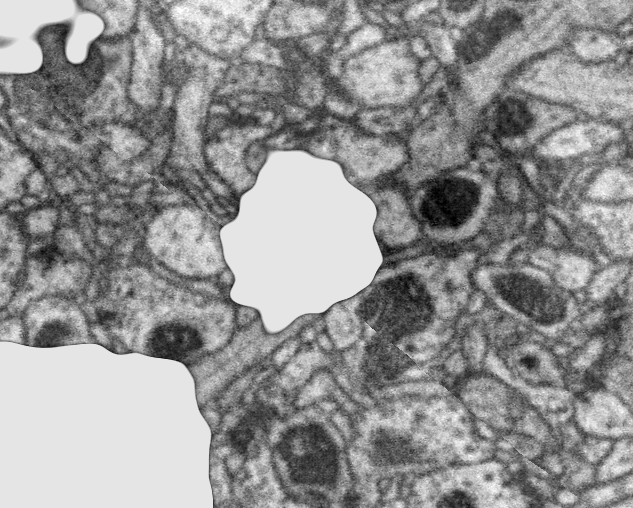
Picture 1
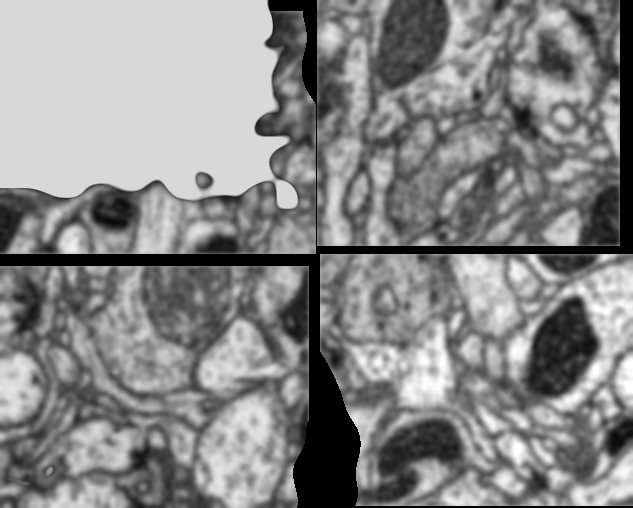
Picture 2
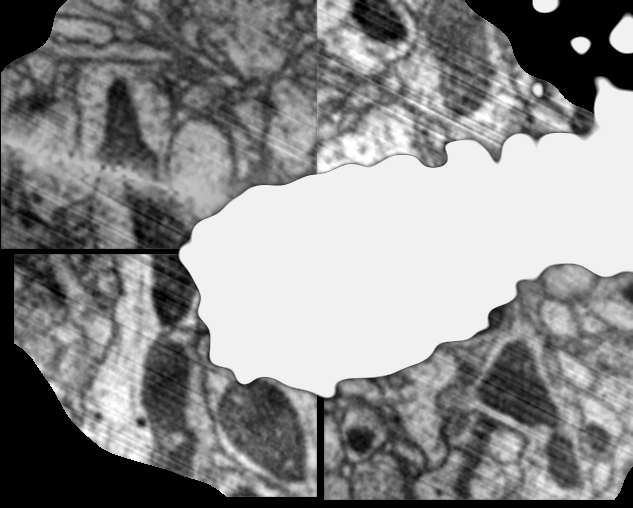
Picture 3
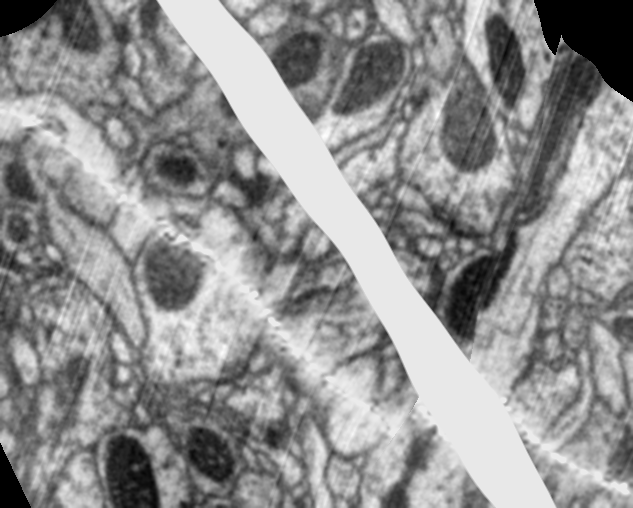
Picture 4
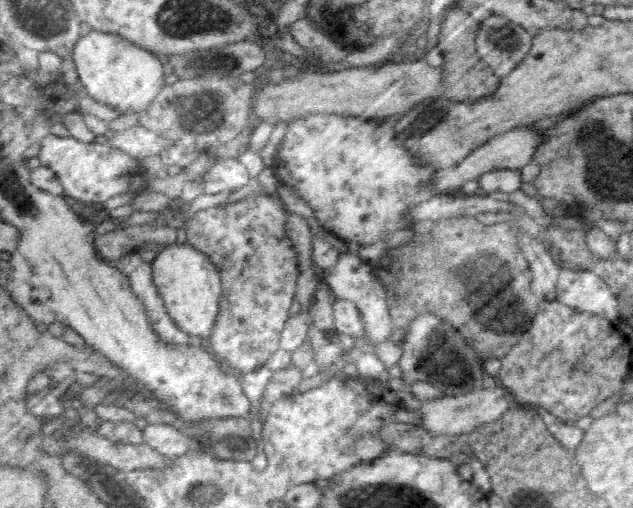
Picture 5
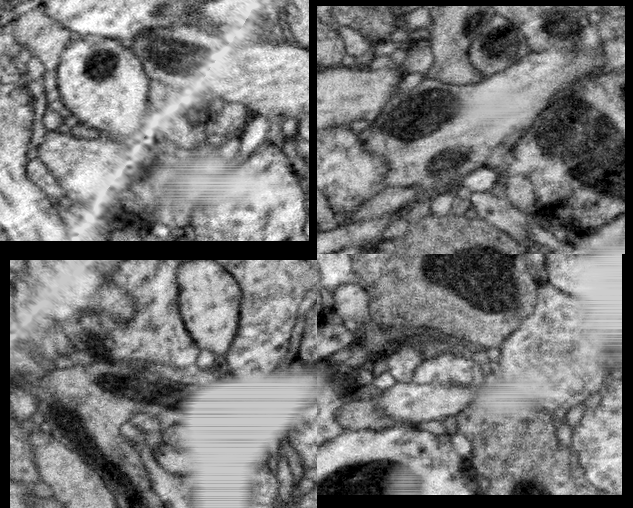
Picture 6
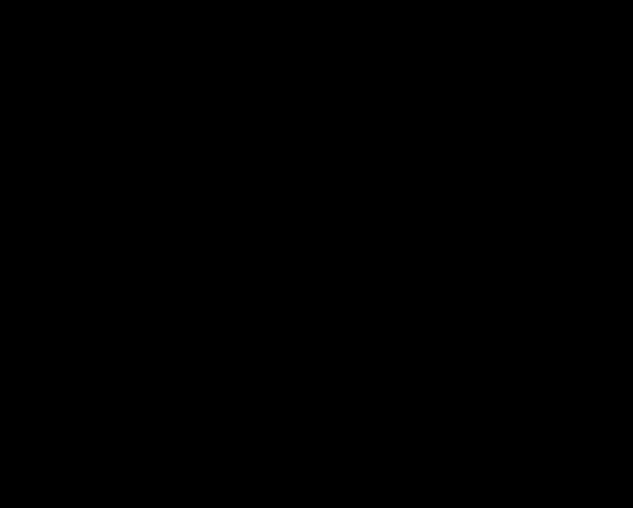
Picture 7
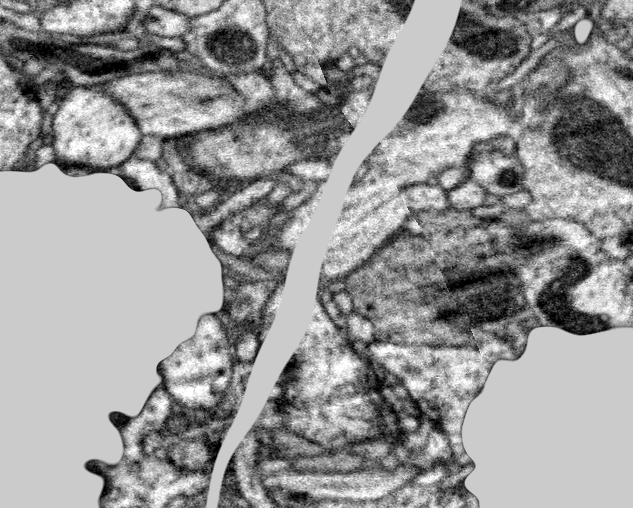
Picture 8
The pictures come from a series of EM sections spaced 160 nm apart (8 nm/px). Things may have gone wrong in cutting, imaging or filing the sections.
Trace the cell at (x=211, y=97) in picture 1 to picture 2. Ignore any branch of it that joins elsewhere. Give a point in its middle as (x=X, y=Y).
(x=182, y=439)

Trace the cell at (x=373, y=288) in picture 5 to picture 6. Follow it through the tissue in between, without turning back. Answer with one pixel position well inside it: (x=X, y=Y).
(x=336, y=264)

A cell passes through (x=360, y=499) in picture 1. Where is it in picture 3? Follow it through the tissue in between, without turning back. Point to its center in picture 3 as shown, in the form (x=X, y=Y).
(x=264, y=391)

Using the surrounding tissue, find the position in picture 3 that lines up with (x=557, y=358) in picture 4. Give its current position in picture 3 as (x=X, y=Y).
(x=62, y=220)

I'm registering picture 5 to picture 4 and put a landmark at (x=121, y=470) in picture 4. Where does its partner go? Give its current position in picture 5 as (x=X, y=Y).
(x=230, y=14)

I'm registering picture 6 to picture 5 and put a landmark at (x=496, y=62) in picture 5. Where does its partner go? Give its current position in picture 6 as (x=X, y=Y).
(x=494, y=59)

